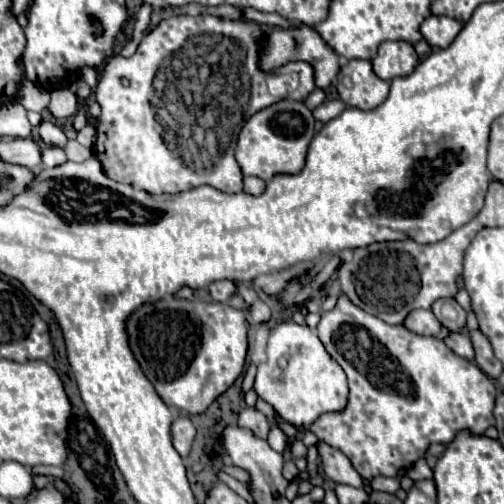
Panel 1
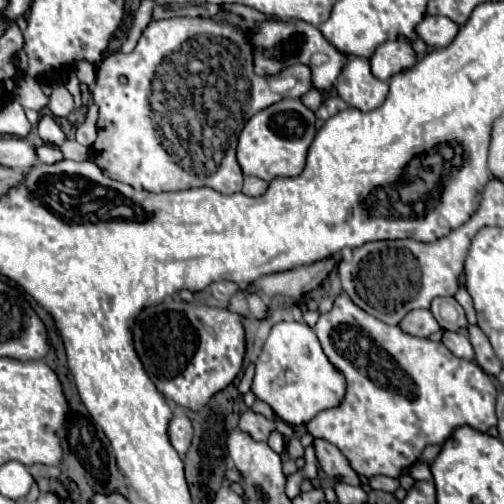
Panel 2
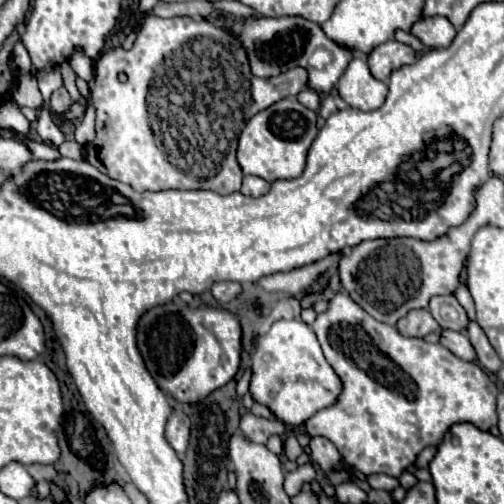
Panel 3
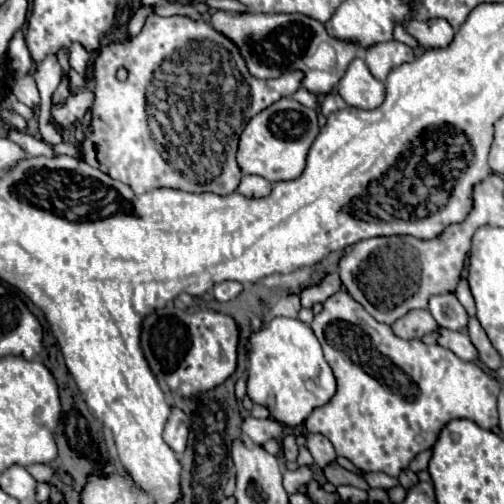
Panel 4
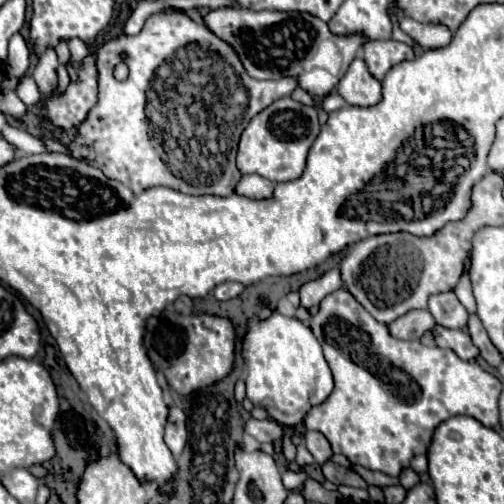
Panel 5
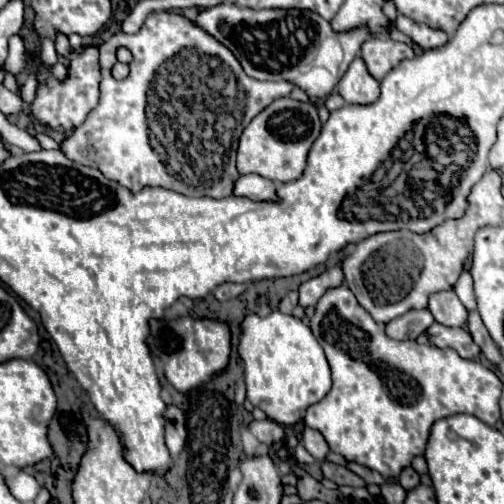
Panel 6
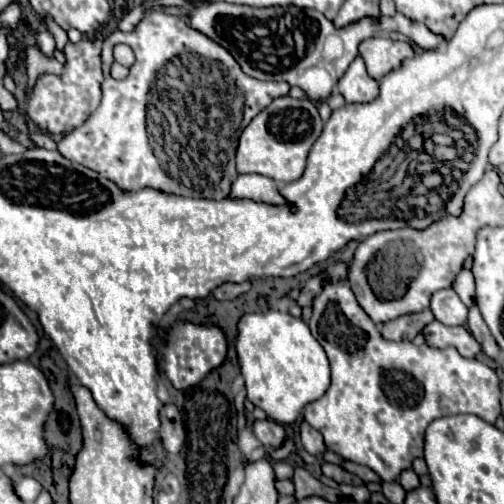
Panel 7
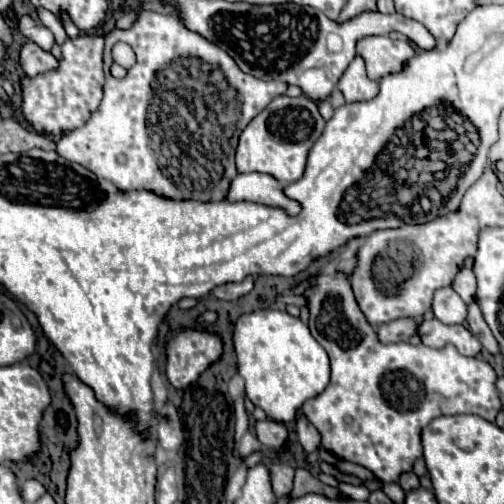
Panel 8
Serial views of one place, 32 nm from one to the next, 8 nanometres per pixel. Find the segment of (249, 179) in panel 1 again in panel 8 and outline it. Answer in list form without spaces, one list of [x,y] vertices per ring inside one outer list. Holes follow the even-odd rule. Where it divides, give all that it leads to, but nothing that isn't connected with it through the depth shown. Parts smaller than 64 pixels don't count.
[[[248,172],[248,174],[238,174],[230,182],[230,190],[226,196],[228,202],[256,202],[256,204],[266,204],[272,208],[282,208],[288,216],[296,216],[300,212],[300,204],[296,200],[290,200],[284,194],[284,184],[278,182],[270,174],[262,172]]]

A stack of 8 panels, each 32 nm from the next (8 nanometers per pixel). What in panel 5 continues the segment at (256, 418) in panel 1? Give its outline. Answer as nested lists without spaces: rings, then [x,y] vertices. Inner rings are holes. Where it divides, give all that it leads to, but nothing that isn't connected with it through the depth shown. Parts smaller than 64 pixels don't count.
[[[250,418],[244,426],[244,430],[248,434],[252,434],[258,442],[280,442],[284,436],[284,430],[280,424],[276,424],[274,420],[266,418],[266,420],[254,420]]]

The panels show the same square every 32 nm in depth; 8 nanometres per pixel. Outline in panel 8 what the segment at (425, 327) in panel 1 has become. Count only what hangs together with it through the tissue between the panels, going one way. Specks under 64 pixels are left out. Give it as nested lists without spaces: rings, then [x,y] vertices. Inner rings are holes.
[[[412,318],[394,320],[394,322],[388,322],[388,324],[378,326],[376,334],[378,334],[378,340],[384,342],[384,344],[390,344],[390,342],[406,342],[410,336],[416,334],[418,324],[420,322],[418,320],[412,320]]]

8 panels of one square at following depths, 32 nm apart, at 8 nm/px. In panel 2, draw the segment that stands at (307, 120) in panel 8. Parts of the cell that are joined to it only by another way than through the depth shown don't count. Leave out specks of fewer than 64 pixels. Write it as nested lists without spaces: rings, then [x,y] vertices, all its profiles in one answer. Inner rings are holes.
[[[284,98],[268,108],[264,108],[262,112],[254,114],[244,130],[240,132],[240,138],[238,138],[238,164],[242,168],[244,174],[250,174],[250,176],[258,176],[266,182],[274,180],[274,178],[288,178],[288,176],[298,176],[302,170],[304,170],[304,164],[306,164],[306,152],[308,152],[308,146],[310,142],[314,140],[316,136],[316,116],[312,110],[308,110],[300,100],[296,98]]]

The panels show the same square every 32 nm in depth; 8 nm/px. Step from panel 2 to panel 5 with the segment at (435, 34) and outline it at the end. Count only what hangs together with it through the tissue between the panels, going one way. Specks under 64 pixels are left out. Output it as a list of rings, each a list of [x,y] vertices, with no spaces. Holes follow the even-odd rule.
[[[398,16],[398,24],[402,32],[406,32],[424,50],[442,48],[450,42],[450,36],[452,36],[448,28],[444,28],[442,24],[420,24],[408,16]]]

